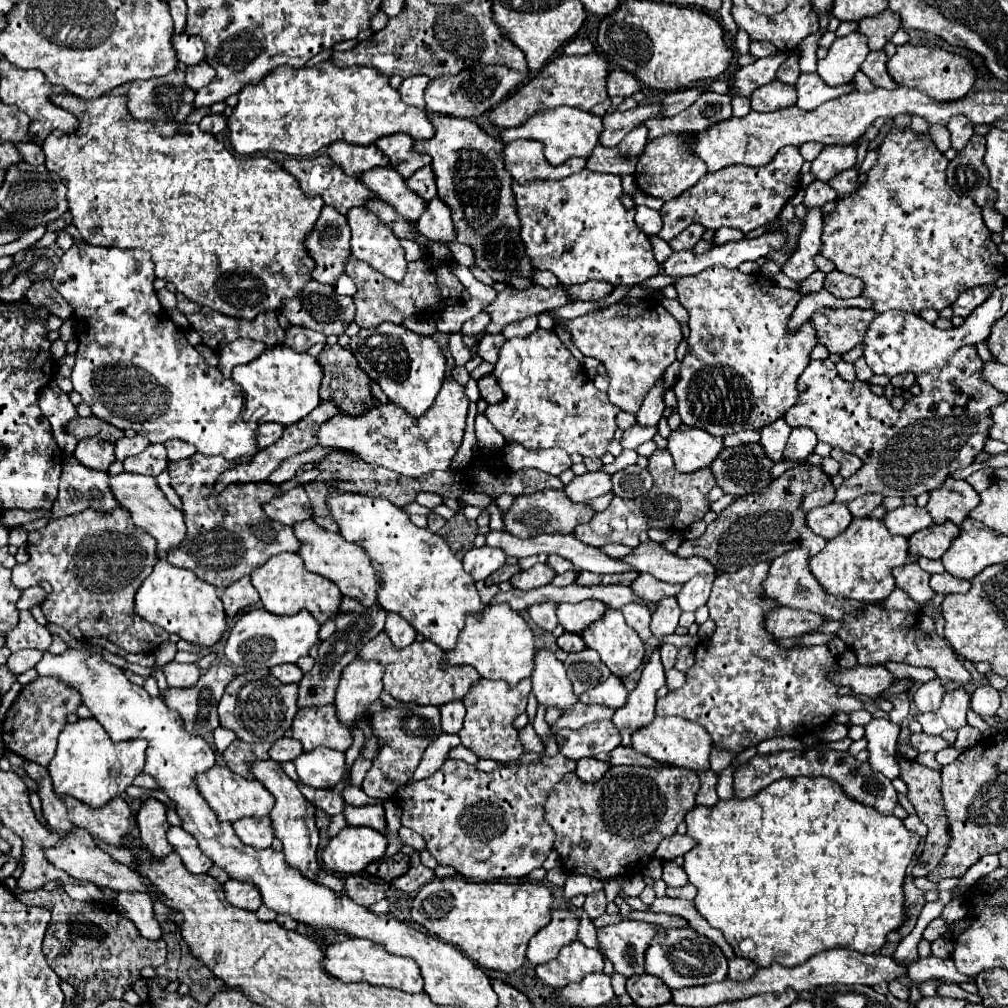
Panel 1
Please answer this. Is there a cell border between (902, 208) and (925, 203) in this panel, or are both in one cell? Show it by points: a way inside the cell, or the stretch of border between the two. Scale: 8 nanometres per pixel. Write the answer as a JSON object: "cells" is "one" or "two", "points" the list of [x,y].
{"cells":"one","points":[[910,199]]}

